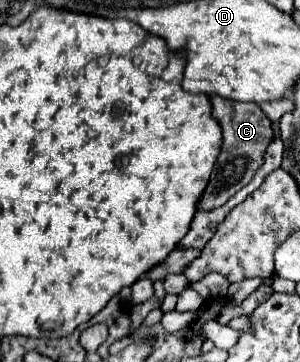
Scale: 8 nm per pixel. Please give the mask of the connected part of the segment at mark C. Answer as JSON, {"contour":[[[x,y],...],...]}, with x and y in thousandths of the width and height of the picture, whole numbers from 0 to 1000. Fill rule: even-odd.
{"contour":[[[707,265],[707,320],[740,348],[740,409],[727,425],[727,442],[713,453],[713,470],[700,481],[693,514],[673,530],[673,547],[660,552],[660,580],[713,580],[760,558],[807,514],[820,514],[847,475],[873,459],[880,420],[893,398],[907,392],[907,337],[893,320],[867,304],[860,287],[820,287],[820,282],[780,282],[753,276],[740,265]]]}

